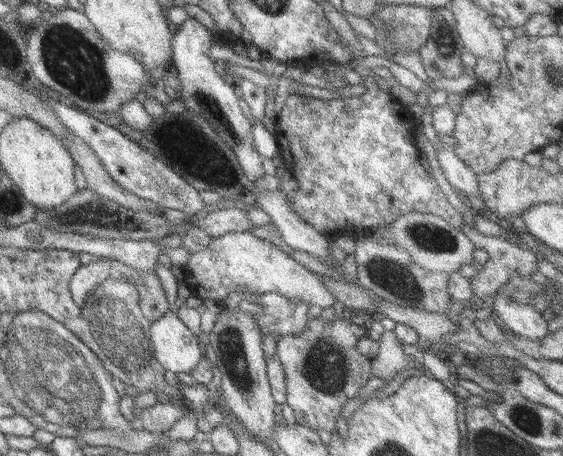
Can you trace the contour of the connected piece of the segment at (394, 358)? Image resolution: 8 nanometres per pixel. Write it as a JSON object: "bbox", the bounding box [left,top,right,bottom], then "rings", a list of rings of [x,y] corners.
{"bbox":[370,330,409,377],"rings":[[[384,330],[376,342],[379,351],[370,359],[371,377],[393,377],[397,371],[406,368],[409,358],[403,354],[402,344],[397,341],[391,330]]]}

